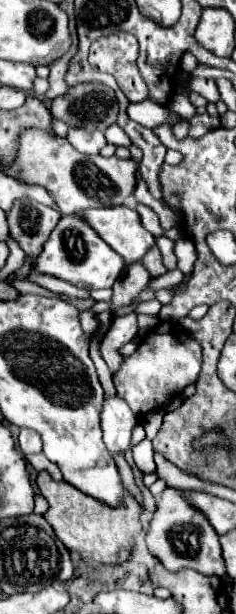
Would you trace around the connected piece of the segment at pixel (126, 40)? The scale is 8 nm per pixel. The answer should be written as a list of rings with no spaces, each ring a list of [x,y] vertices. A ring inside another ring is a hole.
[[[112,33],[92,43],[90,47],[90,65],[96,71],[106,71],[114,75],[118,87],[130,101],[148,99],[146,83],[136,65],[138,59],[138,41],[130,33]]]

